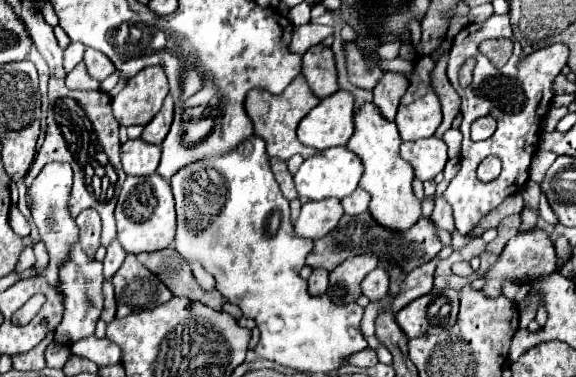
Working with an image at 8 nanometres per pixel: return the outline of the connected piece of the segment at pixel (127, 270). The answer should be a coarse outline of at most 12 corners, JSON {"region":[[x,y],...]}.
{"region":[[136,255],[114,273],[118,319],[172,299]]}

